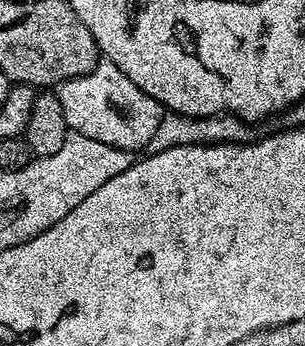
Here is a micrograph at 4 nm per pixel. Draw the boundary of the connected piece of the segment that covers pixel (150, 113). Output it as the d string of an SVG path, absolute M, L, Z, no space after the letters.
M100 60L89 74L60 84L57 91L68 128L74 133L107 145L138 152L154 142L165 109L157 100L125 76L118 63Z

